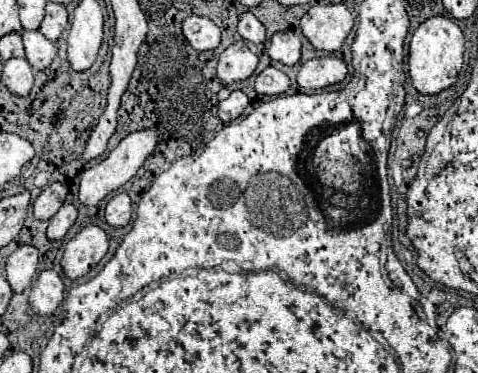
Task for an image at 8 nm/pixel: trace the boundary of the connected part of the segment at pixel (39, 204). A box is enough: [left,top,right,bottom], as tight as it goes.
[32,182,68,220]

